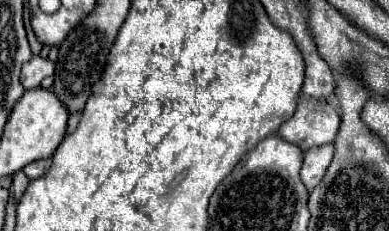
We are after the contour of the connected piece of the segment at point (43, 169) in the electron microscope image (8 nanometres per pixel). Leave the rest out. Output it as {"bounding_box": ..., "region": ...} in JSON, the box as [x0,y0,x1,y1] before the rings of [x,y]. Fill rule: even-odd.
{"bounding_box":[22,158,52,180],"region":[[[46,158],[46,160],[36,160],[36,162],[28,164],[22,172],[24,172],[30,180],[36,180],[36,178],[44,176],[44,174],[50,170],[50,164],[52,164],[52,160],[50,160],[50,158]]]}

